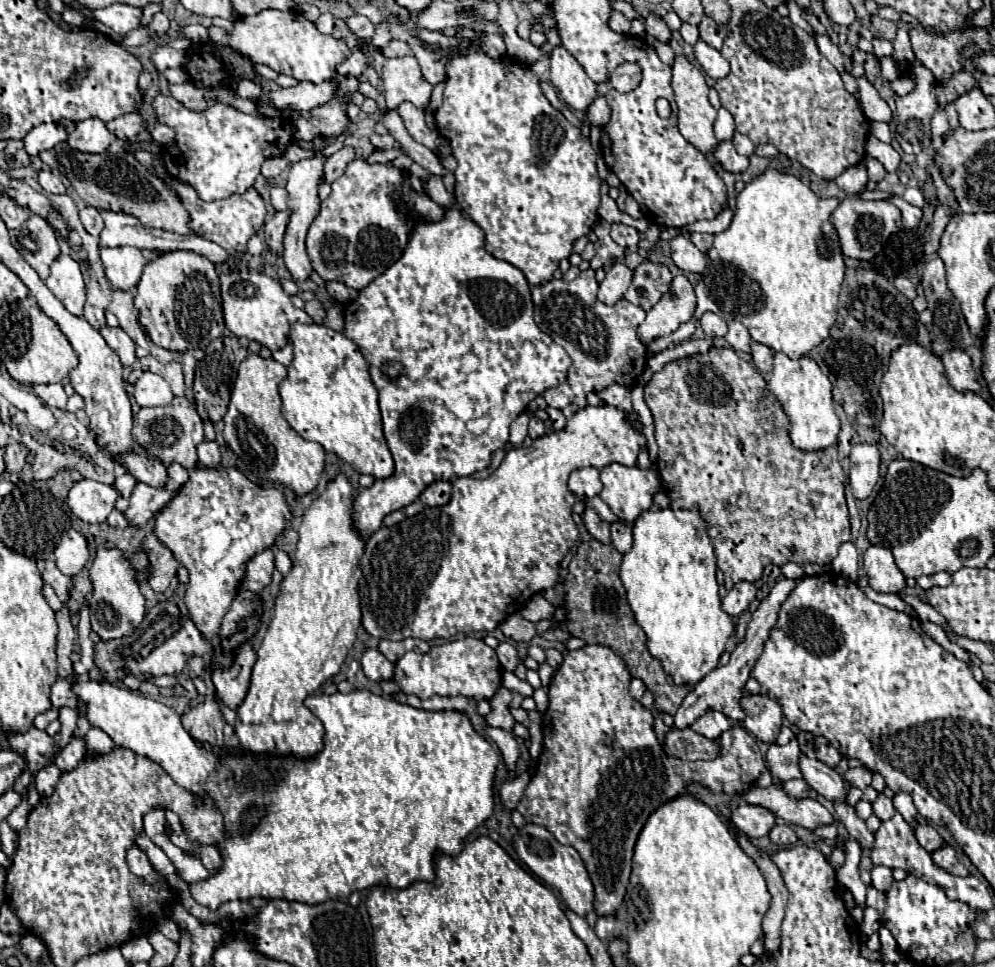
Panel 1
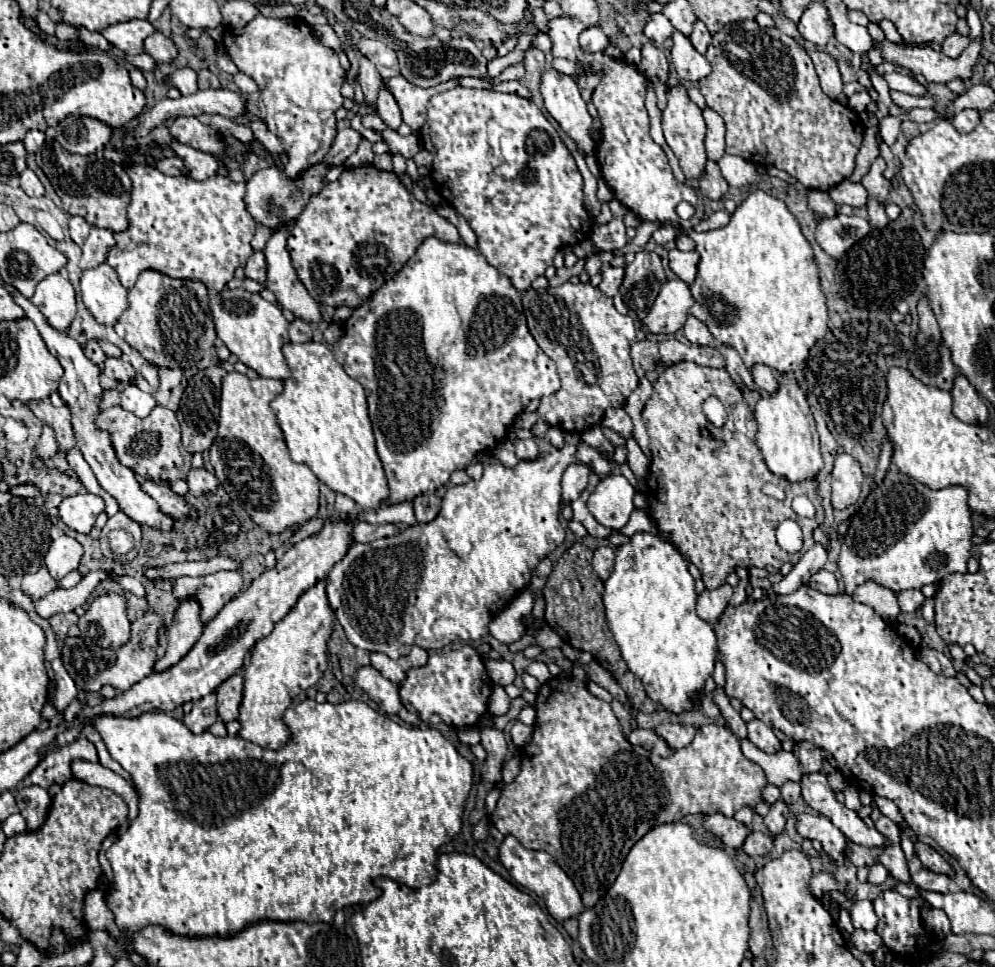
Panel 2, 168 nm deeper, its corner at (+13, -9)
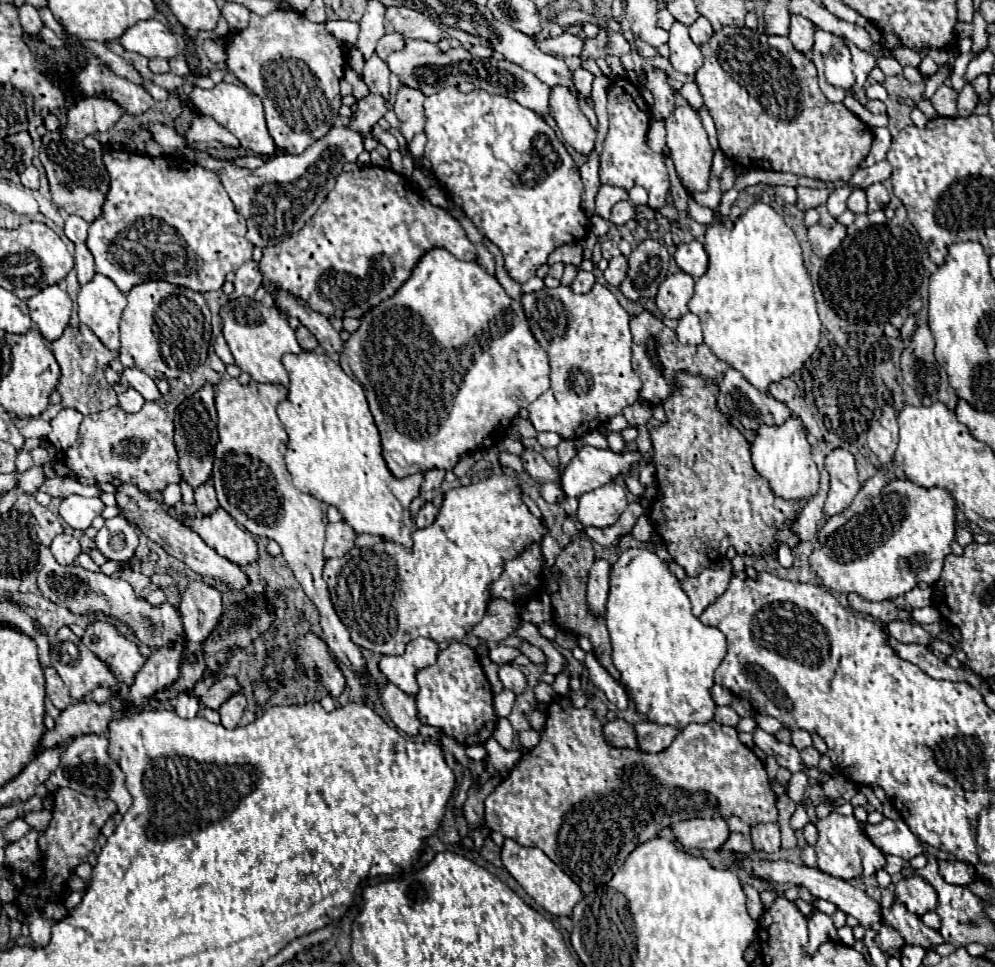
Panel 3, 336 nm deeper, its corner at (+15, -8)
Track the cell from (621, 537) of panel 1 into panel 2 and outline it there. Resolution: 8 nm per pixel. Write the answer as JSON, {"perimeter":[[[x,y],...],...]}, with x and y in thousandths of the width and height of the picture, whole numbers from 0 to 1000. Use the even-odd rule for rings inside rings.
{"perimeter":[[[601,566],[597,570],[597,578],[595,578],[595,586],[597,593],[609,601],[613,597],[613,590],[617,588],[617,570],[613,566]]]}

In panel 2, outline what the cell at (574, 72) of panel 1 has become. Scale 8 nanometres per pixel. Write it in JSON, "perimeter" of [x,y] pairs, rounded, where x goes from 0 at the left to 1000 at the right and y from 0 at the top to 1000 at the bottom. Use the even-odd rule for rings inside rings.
{"perimeter":[[[551,71],[545,78],[545,98],[551,117],[561,125],[567,138],[579,146],[581,154],[589,160],[597,158],[595,144],[595,121],[589,113],[587,102],[579,90],[579,84],[573,78],[561,75],[559,71]]]}

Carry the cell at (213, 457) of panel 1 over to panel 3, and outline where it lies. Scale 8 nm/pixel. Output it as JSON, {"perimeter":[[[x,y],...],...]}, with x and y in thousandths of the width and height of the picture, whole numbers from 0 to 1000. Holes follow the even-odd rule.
{"perimeter":[[[205,498],[205,501],[195,505],[195,517],[197,517],[197,525],[201,532],[211,532],[213,527],[219,525],[217,507],[211,498]]]}

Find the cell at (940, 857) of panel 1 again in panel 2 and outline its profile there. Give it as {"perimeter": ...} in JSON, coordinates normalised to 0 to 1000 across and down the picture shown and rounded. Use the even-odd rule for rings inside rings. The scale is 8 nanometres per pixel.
{"perimeter":[[[925,899],[923,903],[917,905],[917,915],[921,915],[927,921],[941,921],[941,923],[953,923],[953,913],[955,907],[937,903],[933,899]]]}

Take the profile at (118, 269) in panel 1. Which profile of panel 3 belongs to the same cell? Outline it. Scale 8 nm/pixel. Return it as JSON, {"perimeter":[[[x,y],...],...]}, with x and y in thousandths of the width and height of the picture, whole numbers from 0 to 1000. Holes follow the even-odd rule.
{"perimeter":[[[96,283],[78,302],[78,327],[111,360],[121,362],[119,333],[127,319],[127,306],[105,283]]]}

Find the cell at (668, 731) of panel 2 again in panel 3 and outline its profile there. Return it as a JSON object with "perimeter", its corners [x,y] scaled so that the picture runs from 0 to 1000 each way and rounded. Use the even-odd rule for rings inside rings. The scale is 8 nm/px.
{"perimeter":[[[651,745],[641,747],[637,753],[639,753],[639,759],[641,759],[643,776],[647,776],[647,778],[669,776],[683,757],[677,751],[667,751],[667,749],[659,749],[659,747],[651,747]]]}

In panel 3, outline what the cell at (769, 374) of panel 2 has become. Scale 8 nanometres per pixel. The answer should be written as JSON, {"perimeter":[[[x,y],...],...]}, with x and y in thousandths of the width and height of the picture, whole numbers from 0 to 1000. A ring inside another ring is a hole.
{"perimeter":[[[786,391],[786,393],[782,393],[782,395],[776,395],[774,399],[772,399],[772,407],[774,410],[778,410],[782,416],[794,416],[800,407],[802,407],[802,399],[800,399],[800,395],[796,395],[794,391]]]}

